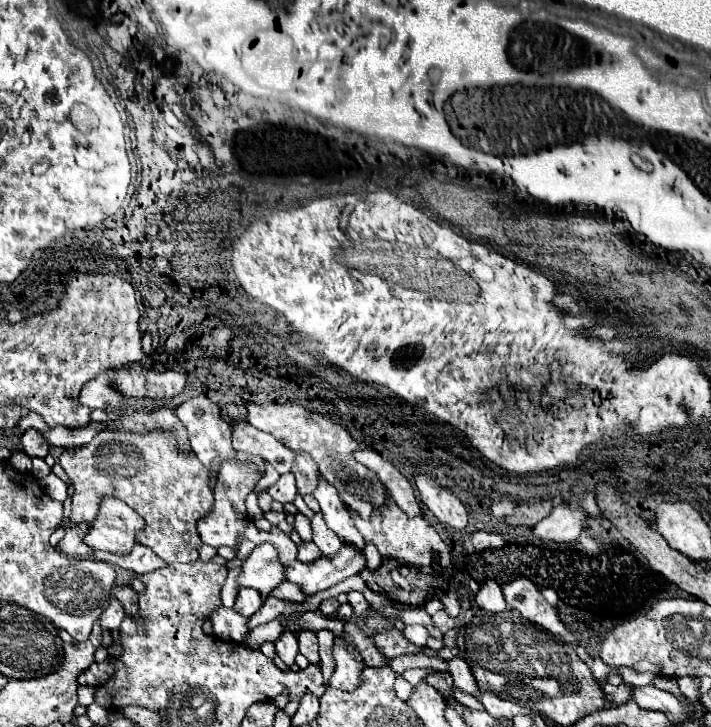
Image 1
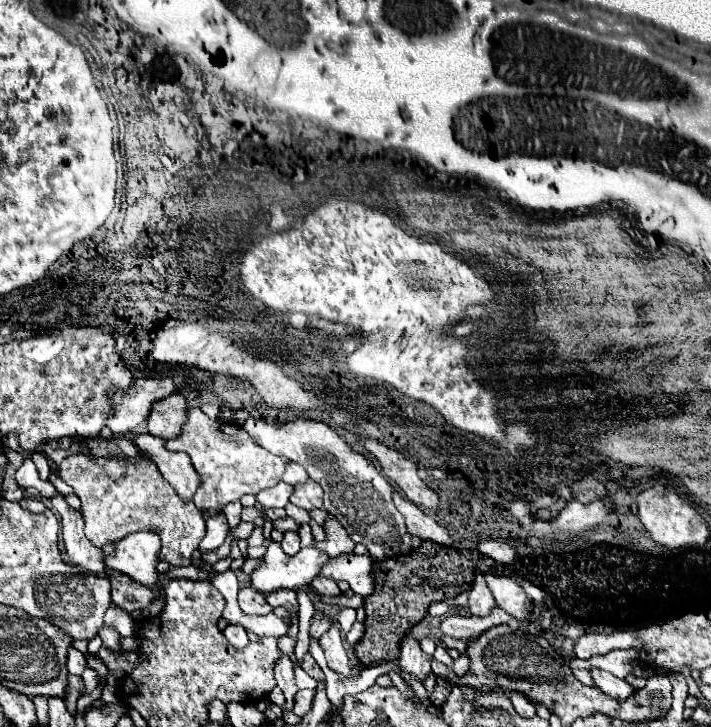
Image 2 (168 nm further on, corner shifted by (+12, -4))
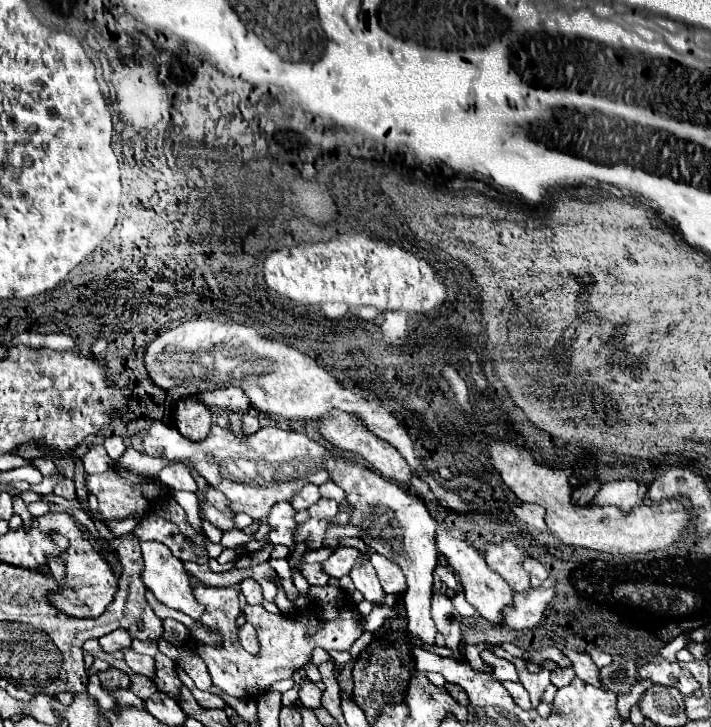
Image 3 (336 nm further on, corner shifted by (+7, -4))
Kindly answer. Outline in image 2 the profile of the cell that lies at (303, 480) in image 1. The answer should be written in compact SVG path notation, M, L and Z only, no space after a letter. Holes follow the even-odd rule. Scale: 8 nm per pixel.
M306 480L304 484L296 484L294 492L290 496L290 502L310 510L310 508L322 508L322 488L314 480Z

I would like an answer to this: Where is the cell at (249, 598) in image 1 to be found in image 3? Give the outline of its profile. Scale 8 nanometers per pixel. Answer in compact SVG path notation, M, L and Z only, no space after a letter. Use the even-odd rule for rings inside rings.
M243 580L239 584L239 590L245 594L247 604L261 604L263 602L263 594L261 594L261 586L255 580Z

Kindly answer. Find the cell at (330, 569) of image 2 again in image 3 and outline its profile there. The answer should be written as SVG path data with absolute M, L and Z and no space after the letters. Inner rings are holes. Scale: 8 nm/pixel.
M371 552L371 564L377 570L381 586L385 588L387 594L399 594L399 592L403 594L407 590L407 580L405 580L405 574L401 572L399 564L387 560L385 556L381 556L377 552Z

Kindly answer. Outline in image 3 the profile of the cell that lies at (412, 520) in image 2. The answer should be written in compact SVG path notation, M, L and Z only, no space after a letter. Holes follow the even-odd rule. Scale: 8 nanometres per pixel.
M443 522L437 524L437 548L447 558L449 566L459 574L459 582L463 586L463 594L465 594L467 602L473 604L485 620L489 620L493 624L501 624L503 610L513 606L513 590L509 588L509 584L497 572L493 572L487 566L485 558L471 544L467 544L463 534L459 534L449 524L443 524Z

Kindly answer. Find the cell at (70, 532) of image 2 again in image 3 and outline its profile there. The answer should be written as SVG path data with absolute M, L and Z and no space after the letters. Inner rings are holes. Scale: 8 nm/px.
M63 478L63 480L57 482L57 486L55 486L53 492L55 492L57 496L63 496L63 498L73 498L73 496L75 496L75 484L73 484L73 480Z

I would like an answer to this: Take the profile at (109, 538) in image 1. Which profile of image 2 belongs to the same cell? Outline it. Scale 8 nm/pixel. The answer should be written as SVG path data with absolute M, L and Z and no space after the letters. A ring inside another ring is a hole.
M140 530L114 542L114 554L104 558L106 568L122 572L144 586L158 584L158 550L160 538L154 532Z

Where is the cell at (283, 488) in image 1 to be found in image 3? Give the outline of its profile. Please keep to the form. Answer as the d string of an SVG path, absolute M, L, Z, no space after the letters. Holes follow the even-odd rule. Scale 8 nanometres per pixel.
M307 484L307 486L293 498L291 506L293 506L295 510L307 510L307 508L313 506L319 498L321 498L321 494L319 494L319 486L315 486L315 484Z

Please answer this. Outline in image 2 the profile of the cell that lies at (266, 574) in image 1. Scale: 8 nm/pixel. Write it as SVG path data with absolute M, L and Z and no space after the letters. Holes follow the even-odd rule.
M272 542L266 550L266 554L260 558L260 566L256 566L250 574L250 586L256 588L262 594L280 590L280 588L302 588L306 584L310 584L316 578L316 572L320 570L320 564L324 564L324 560L328 560L328 554L318 550L318 548L302 548L296 556L286 556L280 548L278 542Z

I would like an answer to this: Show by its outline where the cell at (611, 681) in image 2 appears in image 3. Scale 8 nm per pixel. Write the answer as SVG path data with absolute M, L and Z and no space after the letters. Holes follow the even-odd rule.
M563 650L563 654L571 660L571 668L575 670L575 676L577 678L581 678L581 680L585 680L587 684L593 684L593 686L599 686L601 684L599 670L593 664L593 660L589 658L589 654L577 652L577 650Z

